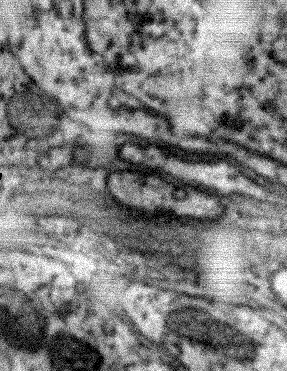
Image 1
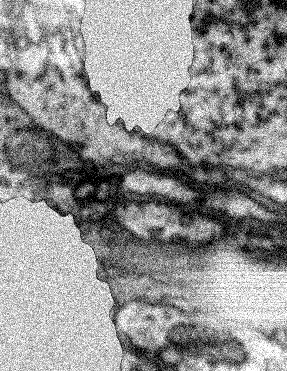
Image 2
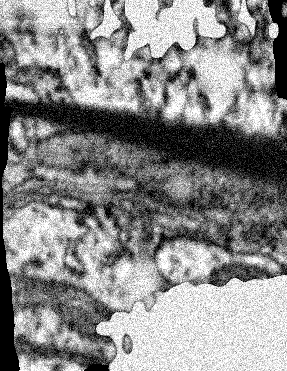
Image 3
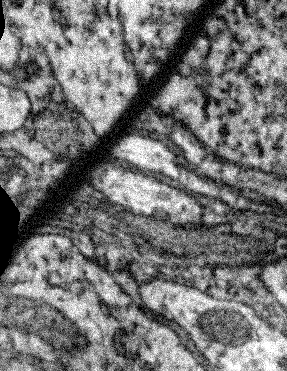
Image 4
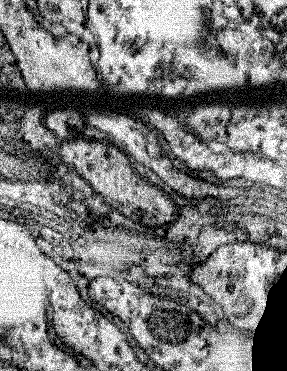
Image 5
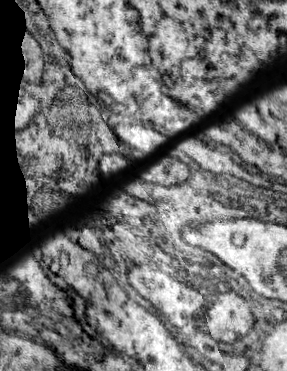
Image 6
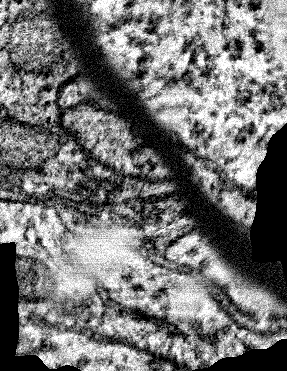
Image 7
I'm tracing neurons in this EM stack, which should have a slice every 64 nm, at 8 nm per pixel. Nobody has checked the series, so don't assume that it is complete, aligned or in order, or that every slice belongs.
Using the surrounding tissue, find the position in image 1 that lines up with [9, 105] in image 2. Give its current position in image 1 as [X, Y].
[10, 61]

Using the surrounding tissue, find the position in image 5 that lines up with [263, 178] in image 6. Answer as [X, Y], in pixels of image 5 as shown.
[241, 188]

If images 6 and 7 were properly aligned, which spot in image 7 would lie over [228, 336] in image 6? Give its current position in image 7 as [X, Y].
[275, 323]

